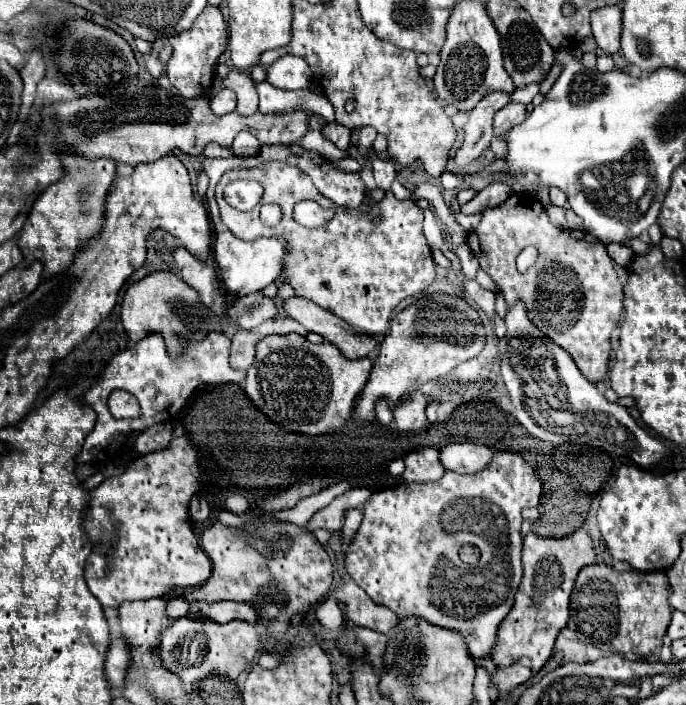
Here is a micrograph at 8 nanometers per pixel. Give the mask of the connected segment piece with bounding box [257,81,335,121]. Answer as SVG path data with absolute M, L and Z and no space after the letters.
M267 81L257 83L257 91L259 91L261 113L285 113L293 109L305 109L321 115L327 121L335 121L335 111L331 107L331 101L325 99L325 95L317 95L309 89L283 91L283 89L275 89Z

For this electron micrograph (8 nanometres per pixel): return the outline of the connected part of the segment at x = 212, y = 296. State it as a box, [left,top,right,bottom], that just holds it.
[173,247,225,315]

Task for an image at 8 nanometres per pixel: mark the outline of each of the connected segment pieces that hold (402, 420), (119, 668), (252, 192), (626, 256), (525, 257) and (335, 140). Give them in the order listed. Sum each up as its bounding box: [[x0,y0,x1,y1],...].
[[393,391,427,431],[105,637,131,687],[225,179,263,211],[607,243,633,267],[517,247,537,271],[321,123,349,149]]

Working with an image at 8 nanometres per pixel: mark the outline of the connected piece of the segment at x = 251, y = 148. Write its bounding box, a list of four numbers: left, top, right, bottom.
[231,131,261,157]

